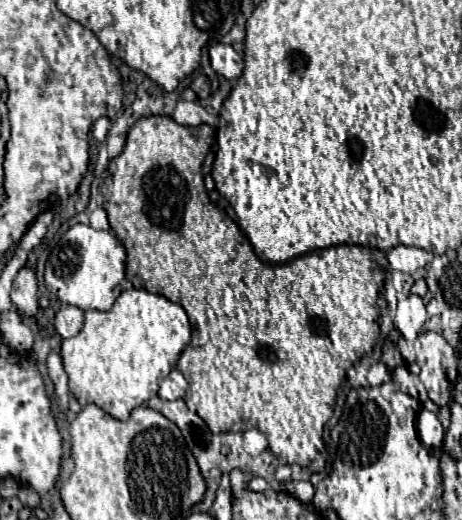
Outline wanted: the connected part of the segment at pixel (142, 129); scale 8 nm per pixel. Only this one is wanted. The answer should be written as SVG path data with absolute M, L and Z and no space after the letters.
M142 117L140 121L136 121L126 137L126 145L122 149L122 153L118 157L114 157L110 161L108 167L108 177L104 179L102 185L102 193L104 193L104 201L102 207L108 213L108 221L112 231L116 233L118 241L124 245L126 249L126 277L132 282L136 289L146 289L150 293L158 293L164 295L166 299L178 303L184 307L184 311L188 313L190 325L192 325L192 343L184 349L184 353L180 355L178 361L178 369L186 375L190 387L188 393L184 397L186 405L194 405L194 411L206 421L208 429L212 433L222 433L222 431L246 431L246 429L260 429L266 439L268 439L268 447L274 455L284 457L290 465L302 465L308 467L310 471L322 471L326 465L326 447L322 441L322 431L326 421L332 417L334 411L334 399L336 399L336 391L346 375L346 369L350 365L354 365L358 359L362 359L364 355L368 355L376 343L378 337L378 307L376 307L376 299L380 294L384 284L384 271L374 271L378 268L388 268L388 260L386 254L378 249L367 248L358 245L336 245L336 247L326 247L326 249L316 249L314 253L306 253L300 255L296 259L292 259L290 263L282 263L282 265L264 265L252 251L252 245L248 241L246 235L242 235L242 229L238 229L238 221L236 221L236 211L232 209L230 201L226 197L220 197L214 179L210 177L208 169L201 167L206 157L206 153L210 151L210 143L214 141L214 129L201 125L198 127L184 127L178 125L172 117Z

